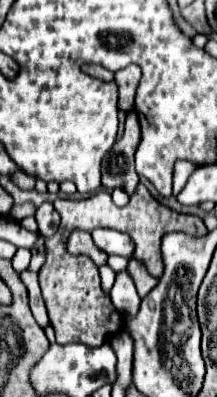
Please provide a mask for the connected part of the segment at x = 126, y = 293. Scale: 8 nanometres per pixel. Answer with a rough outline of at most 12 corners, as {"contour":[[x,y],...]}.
{"contour":[[117,273],[111,301],[127,317],[140,307],[133,279]]}

